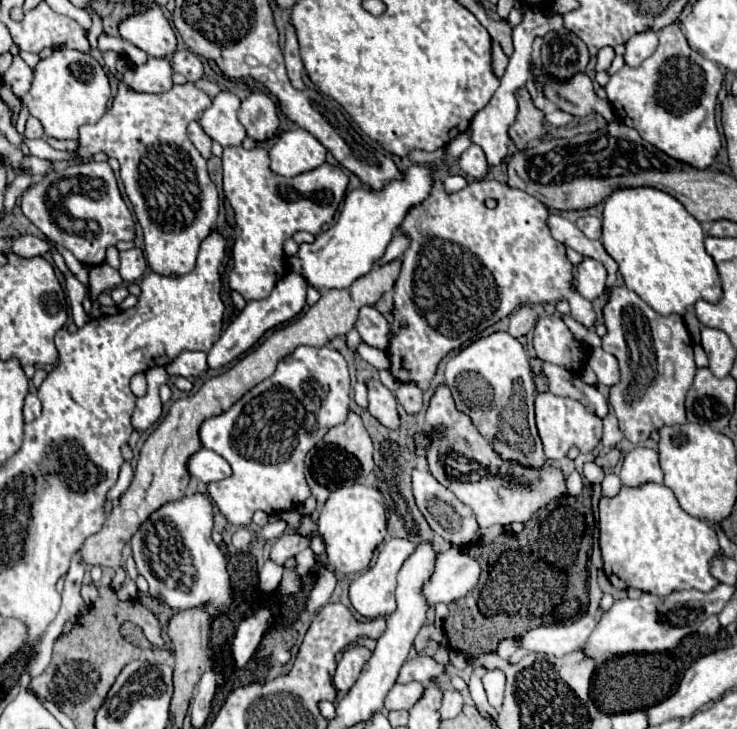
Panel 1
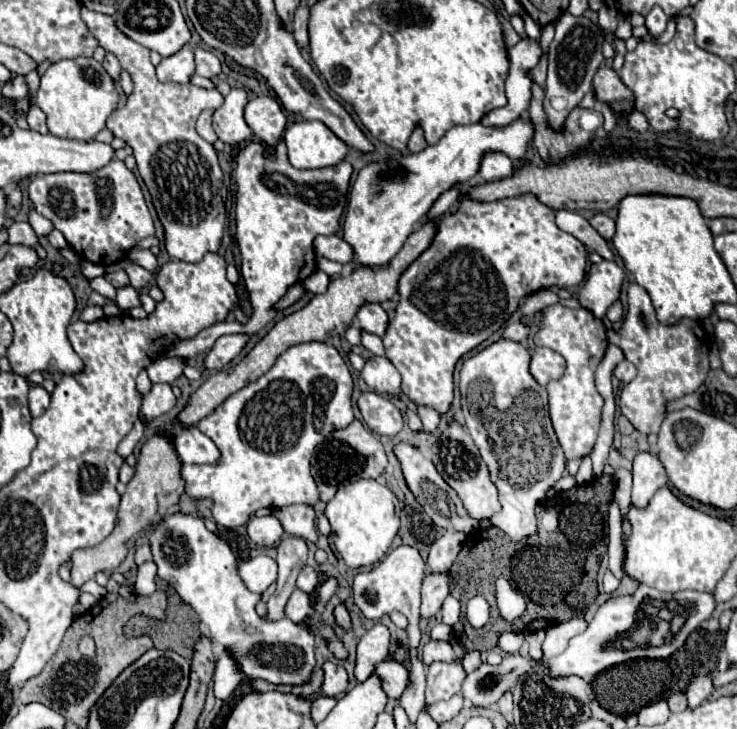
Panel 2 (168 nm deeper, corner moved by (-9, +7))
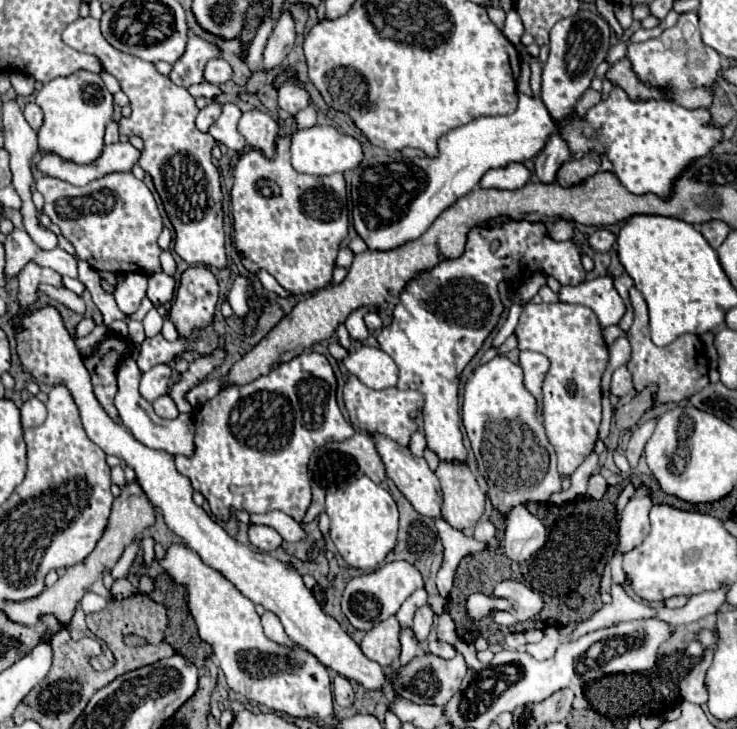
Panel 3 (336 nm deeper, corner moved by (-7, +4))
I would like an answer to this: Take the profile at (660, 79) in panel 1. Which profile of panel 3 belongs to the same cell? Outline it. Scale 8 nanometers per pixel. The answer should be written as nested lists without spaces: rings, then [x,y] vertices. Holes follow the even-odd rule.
[[[696,12],[682,14],[678,22],[672,28],[666,28],[658,38],[650,38],[640,44],[630,44],[628,58],[632,60],[634,72],[642,82],[666,90],[676,104],[686,108],[710,108],[710,90],[720,72],[720,56],[714,48],[702,42]]]

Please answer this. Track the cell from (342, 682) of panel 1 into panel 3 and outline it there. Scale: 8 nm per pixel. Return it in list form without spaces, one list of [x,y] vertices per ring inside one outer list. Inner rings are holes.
[[[390,616],[388,620],[366,632],[360,648],[370,660],[378,662],[382,668],[392,666],[400,656],[400,624],[396,616]]]

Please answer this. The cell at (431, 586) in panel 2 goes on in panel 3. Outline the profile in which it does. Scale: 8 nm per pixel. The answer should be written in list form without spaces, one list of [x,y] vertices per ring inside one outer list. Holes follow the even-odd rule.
[[[422,606],[422,608],[416,610],[412,630],[414,630],[418,642],[424,642],[424,640],[428,638],[430,628],[432,628],[432,622],[434,622],[434,612],[432,612],[428,606]]]

